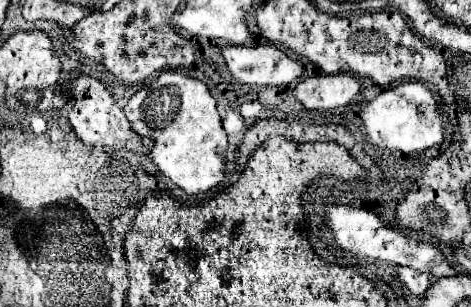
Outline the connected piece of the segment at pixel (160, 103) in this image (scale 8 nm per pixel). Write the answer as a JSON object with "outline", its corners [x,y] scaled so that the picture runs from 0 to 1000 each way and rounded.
{"outline":[[[346,235],[333,267],[287,300],[261,358],[291,436],[329,456],[321,508],[338,554],[397,632],[439,625],[473,586],[482,436],[461,365],[461,326],[427,261],[380,235]]]}

